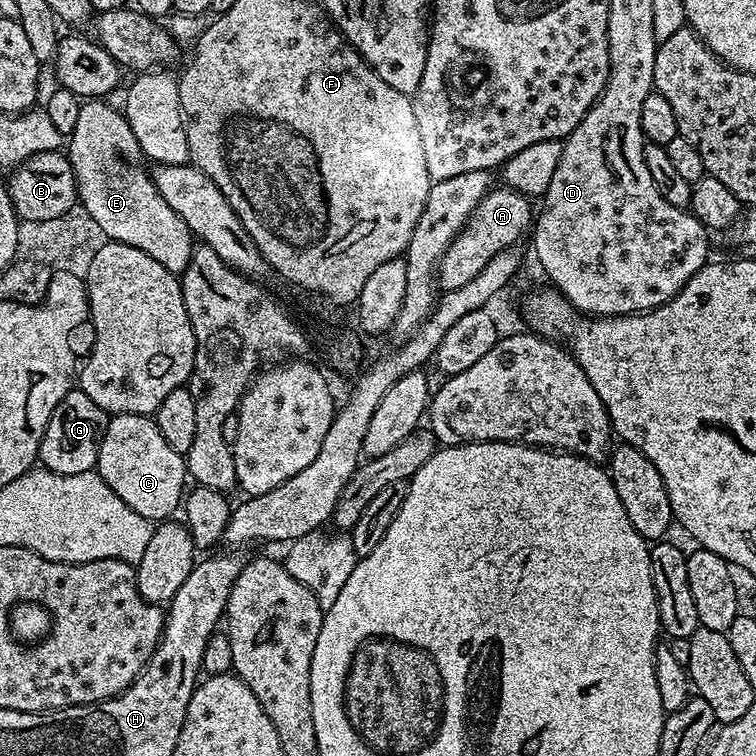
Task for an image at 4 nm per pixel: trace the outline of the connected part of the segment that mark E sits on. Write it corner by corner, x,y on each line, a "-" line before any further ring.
85,101
79,110
77,125
68,138
68,143
70,143
68,157
72,169
75,170
77,199
81,207
102,228
109,241
134,246
149,254
156,262
161,262
162,266
172,273
177,276
181,275
192,257
193,234
182,218
170,209
170,204
159,194
157,187
153,184
149,169
143,167
144,155
128,120
117,107
114,109
104,103
108,102

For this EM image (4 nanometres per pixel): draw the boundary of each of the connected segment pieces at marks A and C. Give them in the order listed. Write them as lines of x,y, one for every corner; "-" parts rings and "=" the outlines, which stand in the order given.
507,186
493,187
478,202
474,214
468,220
468,225
454,238
454,242
446,250
440,260
438,269
438,284
444,292
453,292
466,282
474,282
478,274
486,267
486,262
494,258
494,254
515,249
520,239
529,235
534,224
534,204
529,197
=
113,415
104,431
95,471
107,482
110,490
130,506
130,510
153,522
167,521
171,517
168,515
181,507
186,495
185,457
162,438
162,430
158,430
152,416

